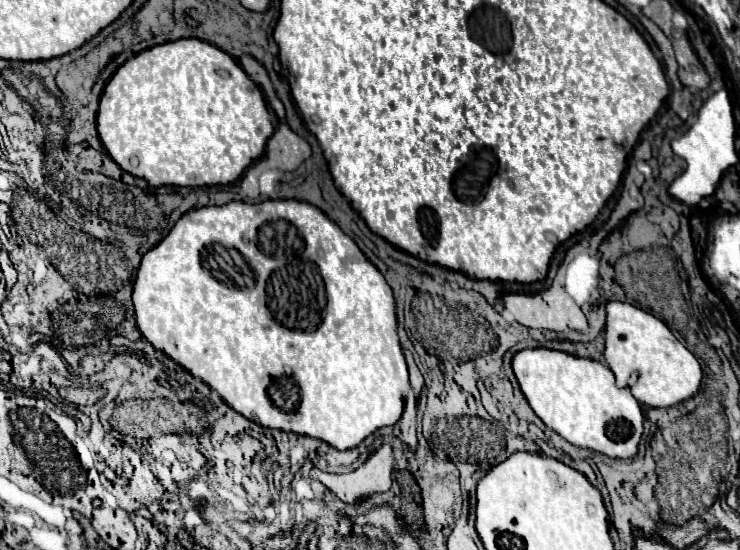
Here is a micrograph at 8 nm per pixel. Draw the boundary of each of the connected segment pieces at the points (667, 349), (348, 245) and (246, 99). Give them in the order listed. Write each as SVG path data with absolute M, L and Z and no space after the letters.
M618 300L608 302L606 312L604 358L620 388L628 386L640 404L652 408L674 406L698 392L702 368L694 354L678 342L678 338L662 320L650 312L644 312L642 308Z
M264 200L260 204L228 202L224 206L204 206L186 212L174 224L168 236L142 256L134 282L132 300L134 300L136 324L142 336L154 348L168 354L194 378L204 380L236 412L266 428L278 428L284 432L296 432L320 438L330 446L334 446L336 450L348 450L358 446L374 430L396 424L402 416L404 394L406 388L410 388L410 382L397 333L398 322L392 290L386 284L380 270L356 246L356 242L348 234L344 234L320 208L308 202L302 200Z
M180 38L174 42L164 42L158 46L152 46L148 50L142 50L140 54L136 54L134 58L126 60L110 78L110 82L106 84L102 98L100 98L100 110L96 116L96 126L98 126L98 134L100 140L104 144L104 148L108 150L108 154L112 156L112 160L126 172L138 176L138 178L146 178L152 186L164 186L164 184L172 184L172 186L216 186L216 184L230 184L234 180L238 180L244 170L256 162L266 146L266 140L272 136L274 132L274 124L272 124L272 112L268 110L262 90L248 78L248 74L242 70L242 66L224 50L216 48L214 44L208 44L204 40L198 38Z

